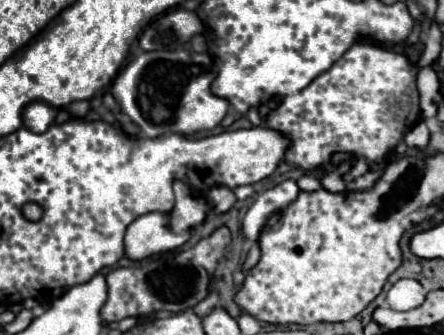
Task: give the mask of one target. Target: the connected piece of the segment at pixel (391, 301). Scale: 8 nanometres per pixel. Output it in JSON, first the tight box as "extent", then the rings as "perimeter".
{"extent":[388,279,426,311],"perimeter":[[[400,279],[388,291],[388,307],[394,311],[410,311],[424,303],[426,291],[414,279]]]}

